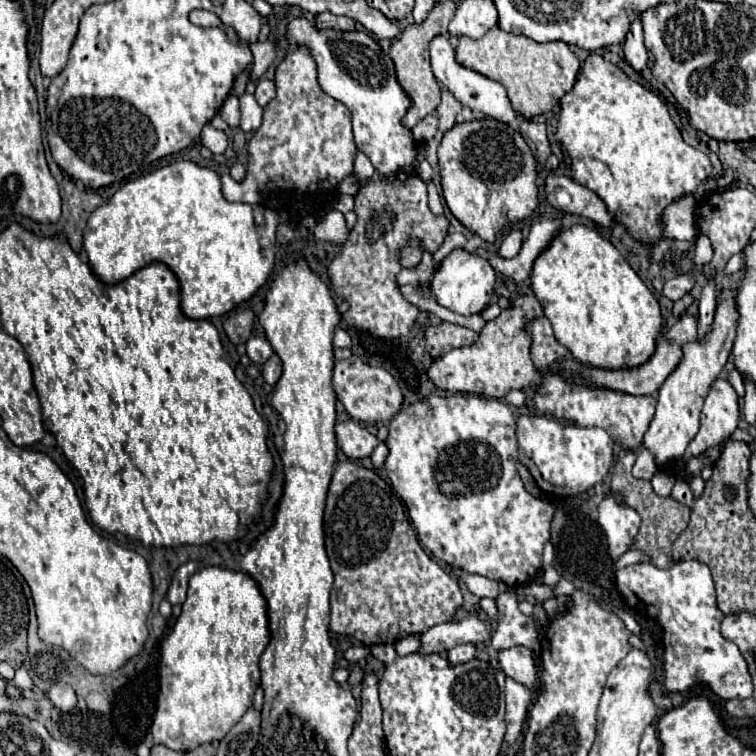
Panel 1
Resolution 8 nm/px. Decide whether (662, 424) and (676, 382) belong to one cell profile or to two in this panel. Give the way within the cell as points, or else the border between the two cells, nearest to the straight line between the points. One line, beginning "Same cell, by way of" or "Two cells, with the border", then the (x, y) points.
Same cell, by way of (666, 417), (665, 392)

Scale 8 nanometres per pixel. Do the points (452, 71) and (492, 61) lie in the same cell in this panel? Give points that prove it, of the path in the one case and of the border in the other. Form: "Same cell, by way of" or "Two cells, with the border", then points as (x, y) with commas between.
Two cells, with the border (455, 49), (457, 61), (461, 65), (504, 85), (513, 107), (528, 118)

